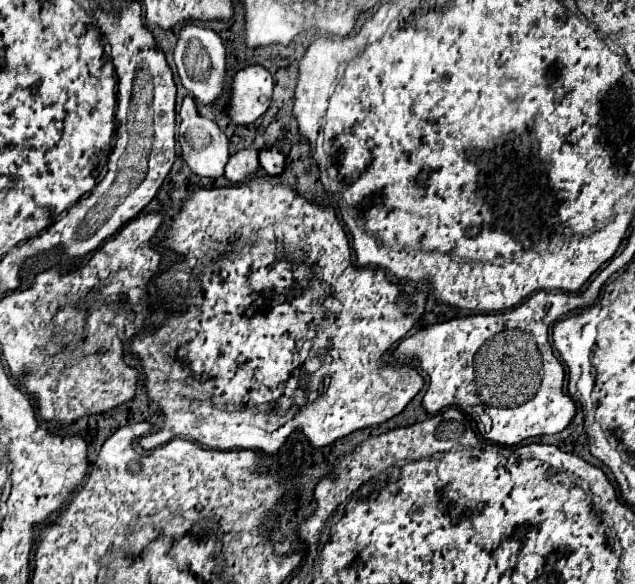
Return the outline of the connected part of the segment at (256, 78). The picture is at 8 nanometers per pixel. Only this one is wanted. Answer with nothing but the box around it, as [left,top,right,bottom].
[231,65,273,125]

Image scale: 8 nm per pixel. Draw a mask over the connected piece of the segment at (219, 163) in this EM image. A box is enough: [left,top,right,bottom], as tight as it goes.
[179,95,229,179]

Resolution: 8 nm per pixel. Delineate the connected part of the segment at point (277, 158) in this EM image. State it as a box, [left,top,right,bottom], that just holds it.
[259,149,285,177]

